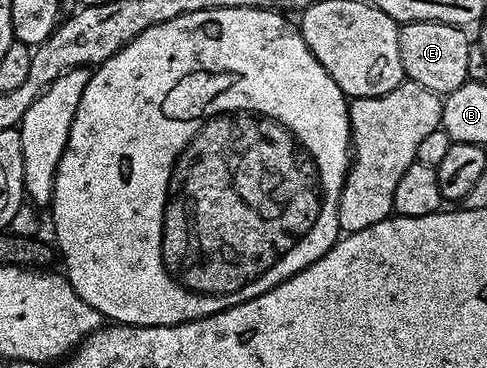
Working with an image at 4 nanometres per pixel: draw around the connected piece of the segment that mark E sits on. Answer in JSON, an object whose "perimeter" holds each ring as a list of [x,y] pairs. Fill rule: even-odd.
{"perimeter":[[[406,22],[400,26],[400,55],[402,68],[407,81],[422,84],[422,88],[433,90],[435,94],[446,95],[454,92],[463,82],[469,81],[468,76],[468,48],[470,39],[465,31],[458,26],[442,24],[441,22]]]}

